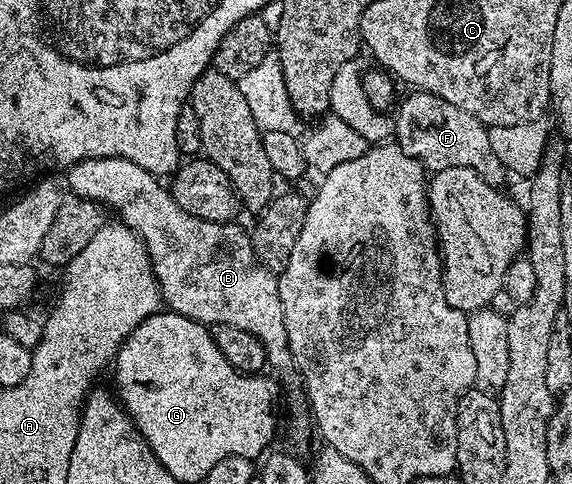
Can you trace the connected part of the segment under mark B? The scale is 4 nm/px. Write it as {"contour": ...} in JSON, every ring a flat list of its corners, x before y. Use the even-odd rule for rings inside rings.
{"contour":[[90,157,87,161,70,166,65,177,73,196,81,197,83,201,96,201,107,210,114,209,118,216,115,218,133,229,146,242,150,264,154,266,154,278,158,280,158,292,170,313,179,313,193,321,201,321,207,327,241,327,262,344,269,368,289,370,293,366,294,356,290,354,288,347,288,331,284,331,284,311,280,307,278,277,258,262,245,228,242,230,238,223,209,221,188,215,188,211,181,209,176,199,172,199,169,188,159,178,144,171,144,167,136,167,136,163,128,159]]}

